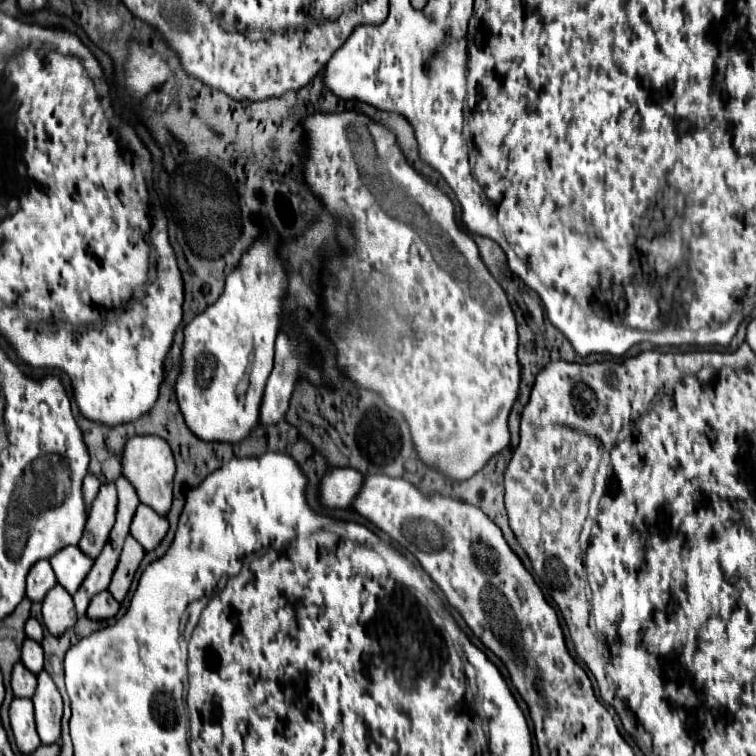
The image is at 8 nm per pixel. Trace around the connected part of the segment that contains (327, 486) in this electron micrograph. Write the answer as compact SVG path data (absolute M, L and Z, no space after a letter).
M331 467L321 481L321 503L333 509L349 509L363 487L363 473L351 467Z

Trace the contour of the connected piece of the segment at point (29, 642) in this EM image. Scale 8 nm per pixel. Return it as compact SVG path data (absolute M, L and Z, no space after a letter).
M25 639L21 661L25 663L25 667L29 671L39 673L43 669L43 649L41 649L41 645L37 641L33 641L33 639Z

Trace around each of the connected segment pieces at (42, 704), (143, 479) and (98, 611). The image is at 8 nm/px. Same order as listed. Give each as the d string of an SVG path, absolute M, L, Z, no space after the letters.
M41 671L37 675L37 681L39 681L39 685L33 695L37 733L41 737L41 743L51 745L51 743L57 743L61 737L63 699L61 699L57 685L53 683L53 679L47 671Z
M137 435L131 437L123 451L123 475L131 479L141 503L149 505L159 515L167 515L173 499L173 477L175 477L175 459L171 447L165 439L157 435Z
M101 591L99 595L95 595L95 599L91 599L87 615L91 619L109 619L115 617L117 611L119 611L119 601L109 591Z

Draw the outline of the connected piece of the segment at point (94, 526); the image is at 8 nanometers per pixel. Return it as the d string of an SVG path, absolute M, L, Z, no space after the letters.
M105 483L101 485L99 495L93 501L83 537L79 541L83 553L91 557L97 557L101 553L115 525L115 515L117 515L117 487L115 483Z

